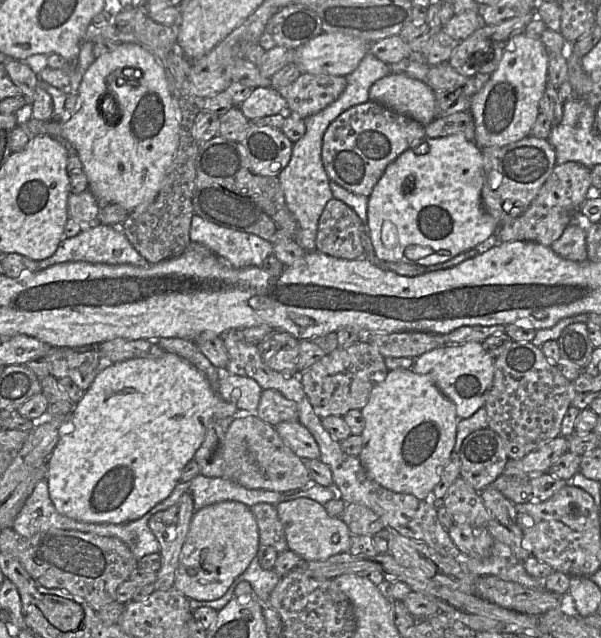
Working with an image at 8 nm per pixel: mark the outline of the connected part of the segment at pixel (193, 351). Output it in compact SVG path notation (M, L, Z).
M157 338L150 341L156 342L166 352L174 353L193 365L206 377L213 391L218 394L218 372L225 369L213 366L193 341L181 338Z

